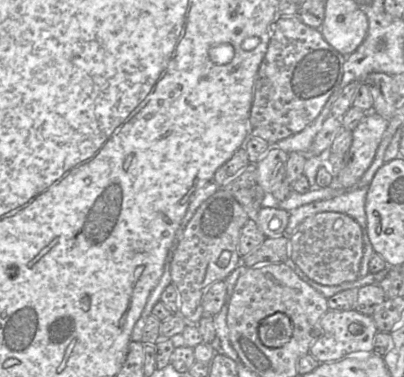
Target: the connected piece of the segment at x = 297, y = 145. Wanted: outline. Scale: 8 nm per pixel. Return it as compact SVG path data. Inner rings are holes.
M339 90L330 96L319 116L311 124L302 131L271 144L271 147L281 149L288 154L293 152L309 153L316 135L322 128L323 122L331 115L331 107L338 96Z

